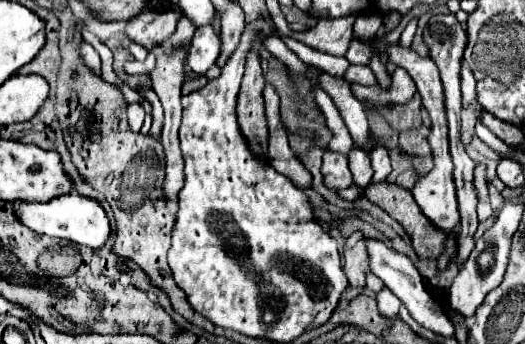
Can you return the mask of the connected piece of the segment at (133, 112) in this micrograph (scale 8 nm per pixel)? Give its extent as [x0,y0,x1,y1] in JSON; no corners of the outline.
[127,103,145,133]

